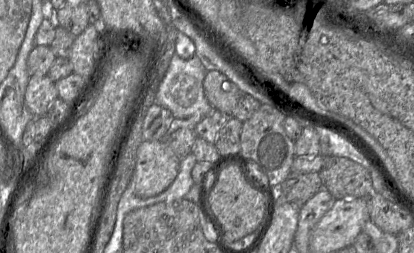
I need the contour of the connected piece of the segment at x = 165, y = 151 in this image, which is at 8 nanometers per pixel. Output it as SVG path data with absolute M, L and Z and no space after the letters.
M144 140L138 147L136 165L132 175L132 187L137 196L148 198L165 191L175 180L181 159L165 140Z

